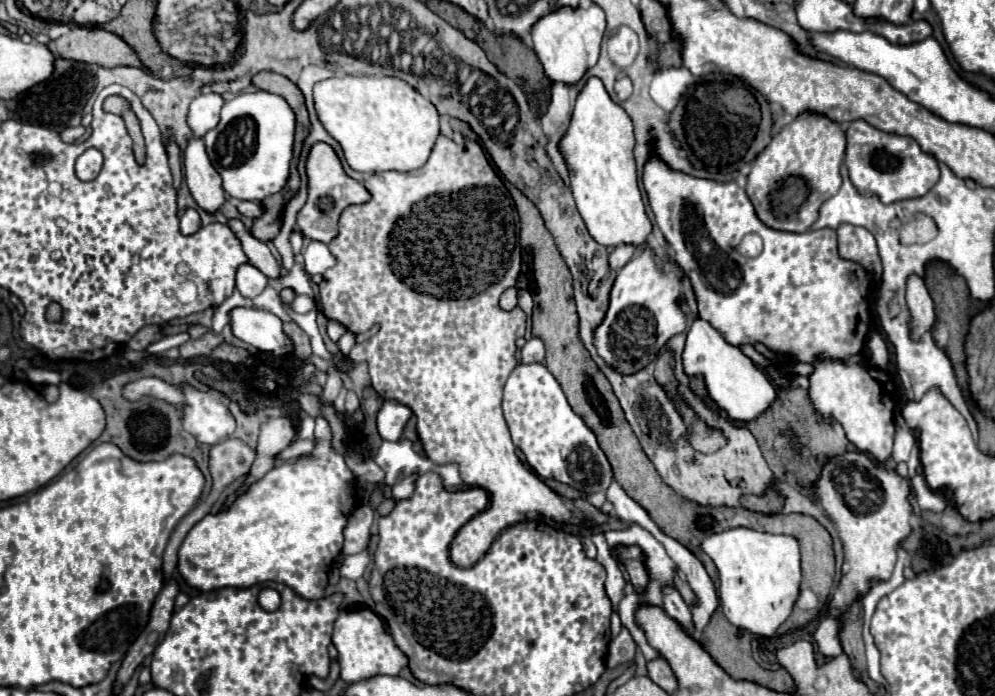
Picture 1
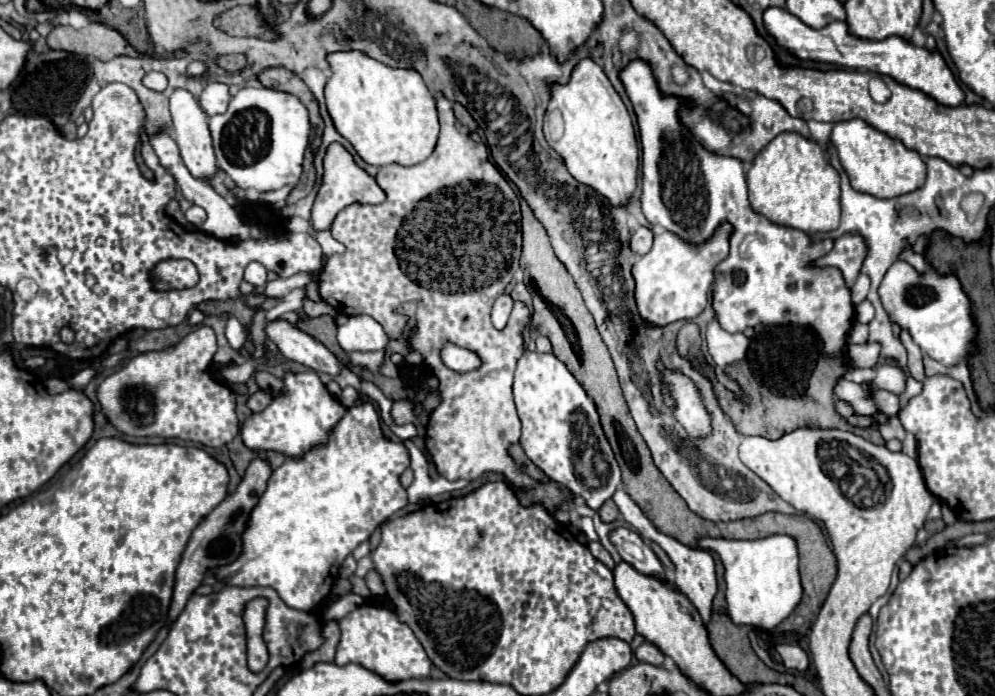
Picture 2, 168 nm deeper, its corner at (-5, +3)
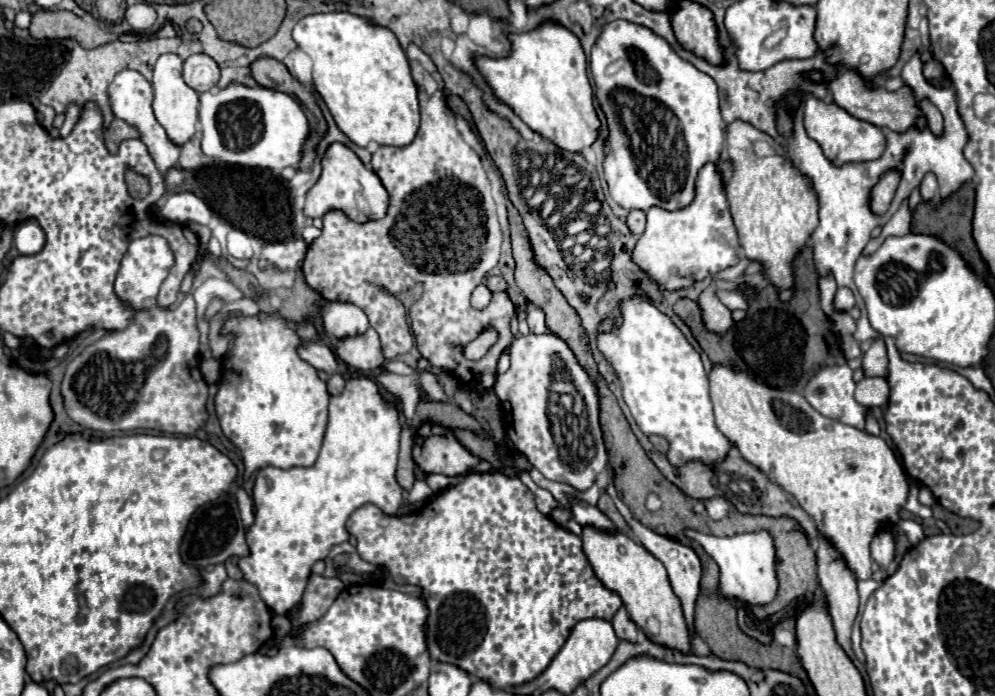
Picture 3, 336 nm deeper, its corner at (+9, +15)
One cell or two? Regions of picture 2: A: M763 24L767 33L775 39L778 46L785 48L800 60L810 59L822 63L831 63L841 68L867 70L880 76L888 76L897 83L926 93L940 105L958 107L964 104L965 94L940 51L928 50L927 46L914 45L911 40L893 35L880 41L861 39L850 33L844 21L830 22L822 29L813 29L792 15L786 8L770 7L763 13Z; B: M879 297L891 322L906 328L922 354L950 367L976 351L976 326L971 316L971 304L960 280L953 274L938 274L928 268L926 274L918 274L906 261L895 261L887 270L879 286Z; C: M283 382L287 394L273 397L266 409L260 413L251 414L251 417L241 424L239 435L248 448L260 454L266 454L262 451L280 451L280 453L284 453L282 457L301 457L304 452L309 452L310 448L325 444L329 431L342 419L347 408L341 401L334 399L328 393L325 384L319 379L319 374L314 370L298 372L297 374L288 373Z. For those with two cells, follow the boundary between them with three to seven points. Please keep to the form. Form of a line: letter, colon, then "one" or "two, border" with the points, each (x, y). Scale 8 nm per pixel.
A: one
B: one
C: one

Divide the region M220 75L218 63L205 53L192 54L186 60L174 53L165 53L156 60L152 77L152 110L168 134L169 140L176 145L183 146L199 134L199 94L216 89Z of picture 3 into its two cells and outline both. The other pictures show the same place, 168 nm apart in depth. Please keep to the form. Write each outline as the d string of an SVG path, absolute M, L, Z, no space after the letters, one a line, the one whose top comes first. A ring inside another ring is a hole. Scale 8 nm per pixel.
M174 53L160 55L154 65L152 77L152 89L154 89L152 110L154 110L154 116L164 127L169 140L178 146L183 146L192 140L192 137L199 134L199 94L192 87L186 85L183 79L183 63L183 58Z
M196 53L183 63L183 79L198 94L217 88L220 79L218 63L205 53Z

